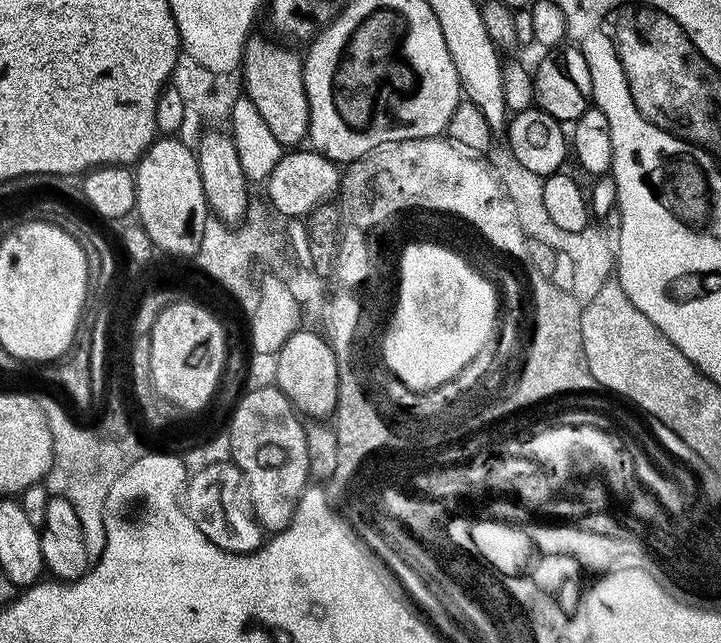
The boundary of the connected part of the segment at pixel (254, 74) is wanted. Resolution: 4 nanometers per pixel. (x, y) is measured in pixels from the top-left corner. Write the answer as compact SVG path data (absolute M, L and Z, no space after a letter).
M249 39L244 45L244 90L242 92L254 104L262 119L285 149L292 150L303 145L308 138L310 110L304 85L304 66L301 57L295 56L280 44L268 40Z

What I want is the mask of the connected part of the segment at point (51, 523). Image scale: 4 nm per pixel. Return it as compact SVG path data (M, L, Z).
M47 497L44 508L44 524L40 528L42 558L44 567L53 572L60 582L75 582L100 561L104 553L104 518L97 515L82 514L75 505L62 497Z

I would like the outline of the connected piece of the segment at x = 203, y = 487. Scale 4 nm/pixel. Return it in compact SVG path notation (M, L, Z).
M229 459L206 466L201 472L191 473L182 492L184 511L194 526L198 526L198 530L202 530L202 534L206 534L214 546L227 552L257 552L266 540L264 529L252 515L250 496L245 484L240 467Z

